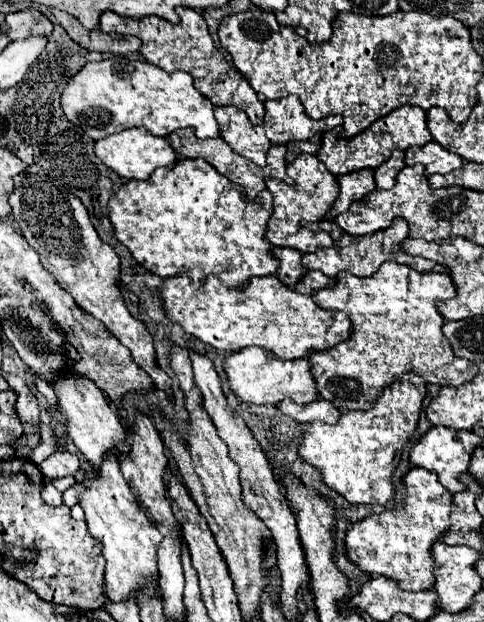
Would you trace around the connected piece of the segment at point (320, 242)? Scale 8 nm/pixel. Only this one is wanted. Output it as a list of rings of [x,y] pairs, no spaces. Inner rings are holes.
[[[301,152],[289,166],[287,166],[287,174],[295,180],[293,186],[285,184],[283,180],[277,178],[269,178],[267,180],[267,190],[273,194],[273,216],[269,220],[267,226],[267,240],[273,246],[289,246],[301,252],[315,252],[321,246],[335,246],[335,240],[323,232],[323,230],[311,230],[305,224],[311,222],[321,222],[325,218],[325,214],[333,208],[337,196],[339,196],[339,184],[337,184],[337,176],[333,176],[325,164],[321,164],[321,160],[313,154],[305,154]]]

